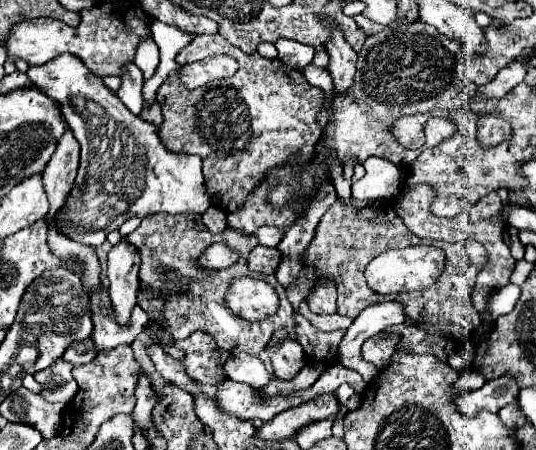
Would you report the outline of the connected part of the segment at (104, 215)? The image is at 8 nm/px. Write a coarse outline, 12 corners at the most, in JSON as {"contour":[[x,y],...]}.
{"contour":[[77,56],[29,66],[81,144],[53,218],[97,248],[131,216],[203,214],[169,152]]}

